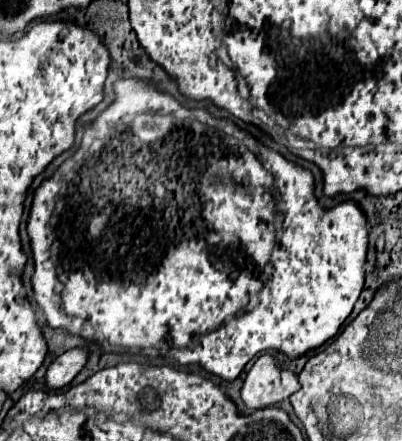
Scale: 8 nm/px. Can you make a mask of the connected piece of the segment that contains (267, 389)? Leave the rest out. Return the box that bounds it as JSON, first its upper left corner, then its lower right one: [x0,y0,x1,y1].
[242,354,300,410]

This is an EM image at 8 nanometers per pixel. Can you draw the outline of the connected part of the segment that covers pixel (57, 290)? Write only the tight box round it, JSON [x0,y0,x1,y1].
[28,80,368,380]

